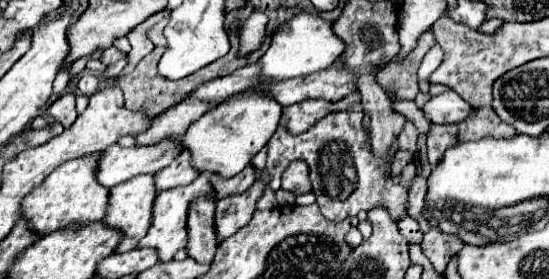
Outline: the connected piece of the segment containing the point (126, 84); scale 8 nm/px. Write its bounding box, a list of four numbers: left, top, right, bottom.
[118,46,204,116]

